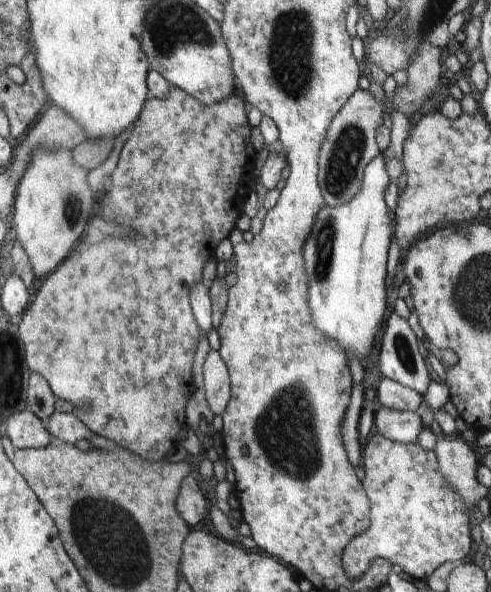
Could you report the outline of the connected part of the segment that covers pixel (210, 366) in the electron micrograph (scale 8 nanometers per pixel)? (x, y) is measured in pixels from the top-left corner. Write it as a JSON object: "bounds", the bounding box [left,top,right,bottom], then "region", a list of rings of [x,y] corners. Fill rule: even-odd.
{"bounds":[203,349,230,416],"region":[[[211,349],[203,365],[205,396],[214,416],[221,416],[230,399],[230,376],[218,351]]]}

